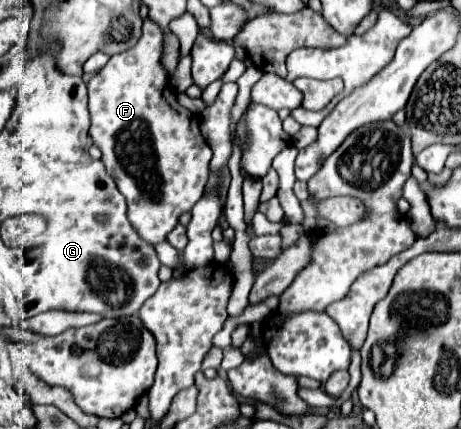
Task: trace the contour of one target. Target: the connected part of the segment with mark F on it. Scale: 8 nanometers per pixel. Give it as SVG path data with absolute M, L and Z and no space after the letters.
M152 17L144 19L140 41L118 55L112 55L104 69L88 81L88 109L90 109L90 137L94 145L102 151L102 163L108 175L116 181L118 189L128 203L128 219L132 227L146 239L150 245L156 245L166 239L166 235L176 227L178 217L184 211L190 211L194 203L202 197L208 181L208 163L212 159L212 149L200 133L200 119L192 111L184 109L176 93L170 89L168 73L162 65L166 33L156 25Z

